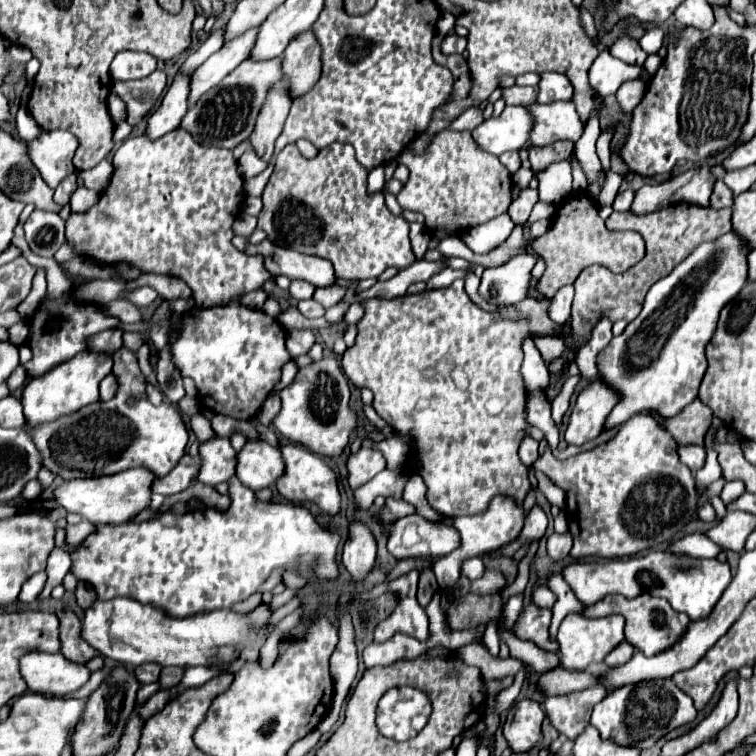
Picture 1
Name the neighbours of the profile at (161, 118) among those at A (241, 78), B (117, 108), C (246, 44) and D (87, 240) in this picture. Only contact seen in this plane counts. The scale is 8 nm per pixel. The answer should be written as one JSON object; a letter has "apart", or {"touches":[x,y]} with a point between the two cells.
{"A":{"touches":[183,116]},"B":"apart","C":{"touches":[189,88]},"D":{"touches":[161,136]}}

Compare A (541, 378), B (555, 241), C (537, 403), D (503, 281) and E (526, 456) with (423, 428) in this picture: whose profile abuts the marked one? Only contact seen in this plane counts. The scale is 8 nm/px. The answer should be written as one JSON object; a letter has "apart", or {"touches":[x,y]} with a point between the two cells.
{"A":{"touches":[522,362]},"B":{"touches":[543,297]},"C":{"touches":[525,410]},"D":{"touches":[514,303]},"E":{"touches":[519,456]}}

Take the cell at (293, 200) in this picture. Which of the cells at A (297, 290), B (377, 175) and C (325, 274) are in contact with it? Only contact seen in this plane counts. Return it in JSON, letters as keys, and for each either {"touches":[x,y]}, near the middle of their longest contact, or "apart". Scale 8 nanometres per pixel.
{"A":"apart","B":{"touches":[366,187]},"C":{"touches":[305,253]}}

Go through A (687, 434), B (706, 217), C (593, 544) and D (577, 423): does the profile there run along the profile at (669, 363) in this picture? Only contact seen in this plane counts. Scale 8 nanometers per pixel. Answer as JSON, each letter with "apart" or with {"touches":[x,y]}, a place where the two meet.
{"A":{"touches":[677,414]},"B":{"touches":[673,268]},"C":{"touches":[637,414]},"D":{"touches":[617,400]}}

